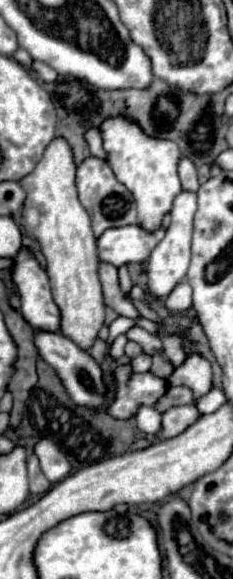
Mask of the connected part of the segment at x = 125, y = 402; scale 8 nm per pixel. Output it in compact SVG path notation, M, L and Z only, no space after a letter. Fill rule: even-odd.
M131 364L115 368L113 380L115 396L105 410L109 416L117 420L129 420L137 416L141 406L155 406L169 386L165 378L155 376L153 372L133 372Z

